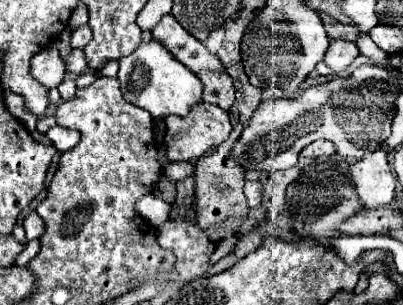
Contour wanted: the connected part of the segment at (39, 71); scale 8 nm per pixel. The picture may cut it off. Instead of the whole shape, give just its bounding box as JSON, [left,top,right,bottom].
[31,46,65,88]

